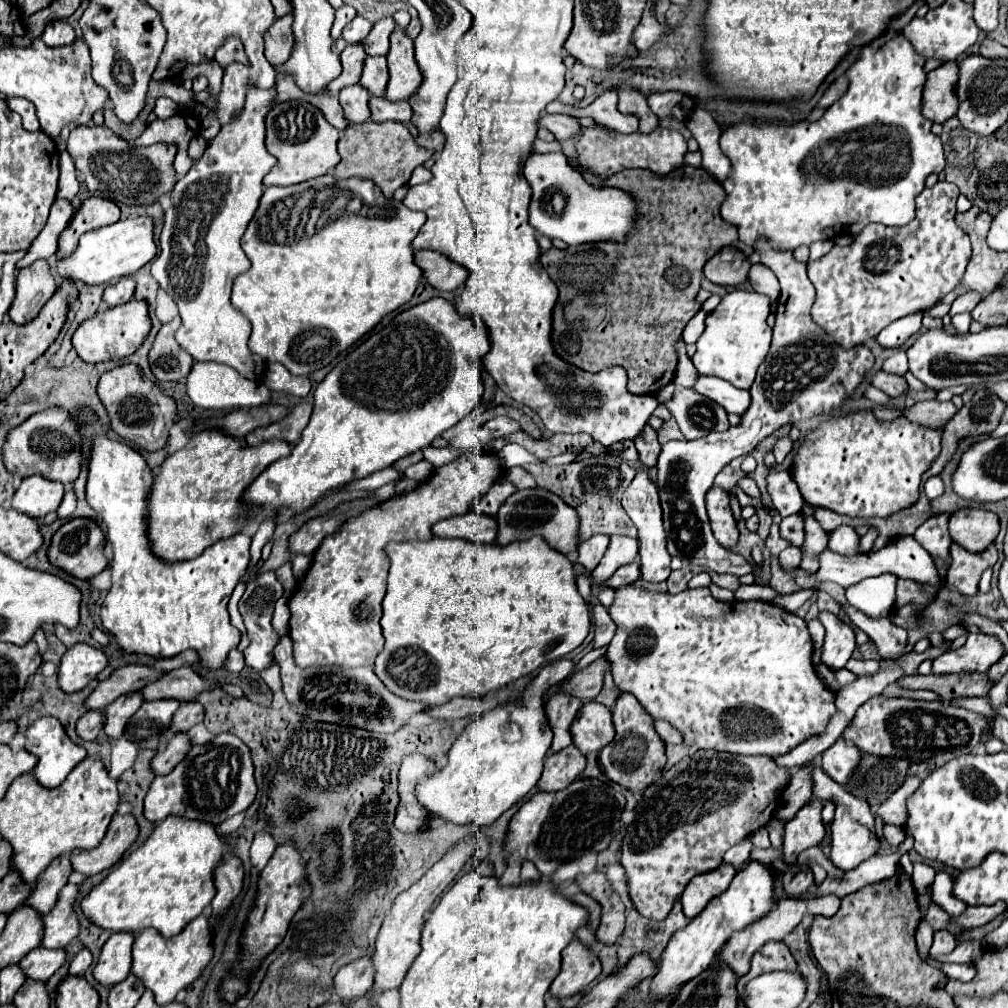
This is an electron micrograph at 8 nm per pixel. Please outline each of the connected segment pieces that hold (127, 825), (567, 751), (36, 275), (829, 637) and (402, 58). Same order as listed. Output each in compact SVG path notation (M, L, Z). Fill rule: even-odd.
M115 813L109 823L107 835L99 847L91 851L75 849L69 853L73 871L79 871L83 875L95 875L105 869L111 869L123 857L123 853L131 847L137 835L139 835L139 829L137 829L135 817Z
M569 745L559 753L547 755L543 765L543 775L537 783L539 791L561 791L567 783L579 779L585 769L585 755L575 747Z
M35 261L33 265L19 271L15 299L7 311L13 323L23 325L35 319L43 305L57 291L57 283L51 275L51 267L47 261Z
M819 613L819 621L823 623L823 627L827 631L821 661L827 667L839 671L851 659L851 653L855 649L853 629L849 625L845 625L837 615L831 615L831 613Z
M395 29L391 33L391 49L387 53L389 83L385 97L389 101L409 99L421 85L421 71L413 55L413 39L405 31Z

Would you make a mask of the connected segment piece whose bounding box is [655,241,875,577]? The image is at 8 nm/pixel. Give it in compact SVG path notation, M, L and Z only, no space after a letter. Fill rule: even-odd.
M759 243L761 263L769 267L779 283L781 295L777 299L773 341L767 359L759 365L755 383L751 385L751 407L743 413L737 427L729 427L723 433L711 433L697 441L669 441L661 447L657 477L659 501L663 509L663 523L667 531L667 549L669 555L679 557L685 565L701 565L715 573L747 575L751 565L745 557L733 553L731 549L721 547L709 527L705 511L705 493L713 485L715 475L729 465L733 459L751 453L759 441L777 431L787 423L809 419L815 415L829 413L843 405L845 399L861 383L865 371L873 367L873 353L865 347L843 349L839 347L809 315L809 309L815 299L815 287L807 277L807 265L797 263L793 253L773 251L769 243ZM675 483L685 485L683 489L673 487Z

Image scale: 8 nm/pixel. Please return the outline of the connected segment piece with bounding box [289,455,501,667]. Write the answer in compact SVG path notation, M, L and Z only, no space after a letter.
M463 455L457 461L439 467L435 475L417 487L411 493L391 497L387 503L381 507L373 507L365 511L363 515L349 519L343 523L343 529L337 535L327 537L319 549L313 555L315 565L309 567L307 575L303 581L297 585L297 591L293 593L289 601L291 609L291 639L293 639L293 655L295 663L299 667L323 667L323 665L337 665L337 667L363 667L363 665L373 665L375 657L383 651L383 635L381 635L381 601L385 597L385 585L387 585L387 555L383 547L389 541L413 541L413 539L431 539L431 525L453 517L453 515L463 515L471 511L471 503L487 493L487 487L499 479L501 467L491 455L483 457L473 457L473 455Z

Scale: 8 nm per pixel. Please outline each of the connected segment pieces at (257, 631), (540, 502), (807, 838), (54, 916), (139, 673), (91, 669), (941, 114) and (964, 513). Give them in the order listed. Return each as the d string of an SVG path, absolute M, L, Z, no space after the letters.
M265 571L265 573L259 573L253 581L247 583L245 587L245 593L239 601L239 613L245 621L245 627L247 627L247 635L251 639L251 645L245 649L245 663L255 669L255 671L263 671L267 667L271 667L273 663L273 649L275 645L279 643L279 633L271 627L271 611L275 607L275 601L283 595L283 585L279 583L279 579L275 577L273 571Z
M523 489L511 495L503 507L497 511L497 545L507 545L521 539L531 537L543 537L555 551L561 551L563 555L569 555L577 547L577 529L579 529L579 517L573 507L567 507L563 499L557 495L545 491L545 489Z
M811 801L799 811L791 823L785 825L783 835L783 863L797 865L797 857L801 851L809 847L817 847L825 837L825 827L821 823L821 801Z
M65 885L59 891L59 899L55 907L43 917L43 941L45 949L63 949L73 941L79 933L79 921L73 911L73 899L79 891L79 885Z
M143 665L119 667L111 673L109 679L101 681L91 691L91 695L85 699L85 707L89 711L99 711L99 709L107 707L109 703L113 703L117 697L127 695L127 693L135 693L159 677L161 677L161 673L157 673L151 667L143 667Z
M85 643L73 645L65 651L57 671L59 689L65 693L81 691L105 667L107 667L107 657L103 655L101 649L89 647Z
M945 63L927 75L923 89L923 115L933 123L945 123L957 115L957 63Z
M957 509L949 519L949 533L955 543L971 553L981 553L999 533L999 519L985 509Z

